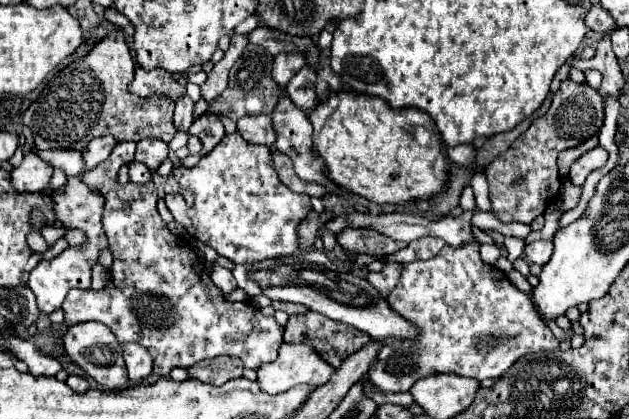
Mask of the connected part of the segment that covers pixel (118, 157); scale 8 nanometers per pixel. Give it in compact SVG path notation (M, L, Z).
M27 126L22 127L22 134L26 138L26 142L30 144L30 150L34 154L38 154L44 162L48 162L54 168L62 168L66 172L66 176L74 176L74 174L82 174L82 180L98 190L100 194L104 194L106 198L106 208L104 208L104 232L108 236L110 242L110 252L114 256L114 264L112 264L112 278L108 288L104 288L102 292L94 292L94 290L70 290L70 294L66 296L62 310L64 310L64 322L68 326L74 326L78 322L102 322L106 324L114 336L120 342L138 342L142 346L148 348L150 356L154 358L154 372L158 376L168 376L168 372L176 366L186 368L192 366L194 362L206 360L206 358L216 358L216 356L236 356L244 362L246 368L256 370L260 364L264 362L274 362L274 358L278 356L278 348L282 346L282 334L284 328L274 320L274 316L262 316L258 308L254 308L248 302L226 302L222 298L222 292L210 282L210 276L204 274L204 260L200 260L196 256L196 252L180 238L176 238L166 222L160 218L158 210L156 210L156 202L158 202L158 194L156 194L156 186L154 182L148 184L126 184L120 186L118 184L118 170L122 164L134 160L134 150L136 144L134 142L118 142L116 148L112 150L110 158L102 164L96 166L90 172L84 172L84 160L80 156L80 152L76 150L38 150L34 144L32 131Z

